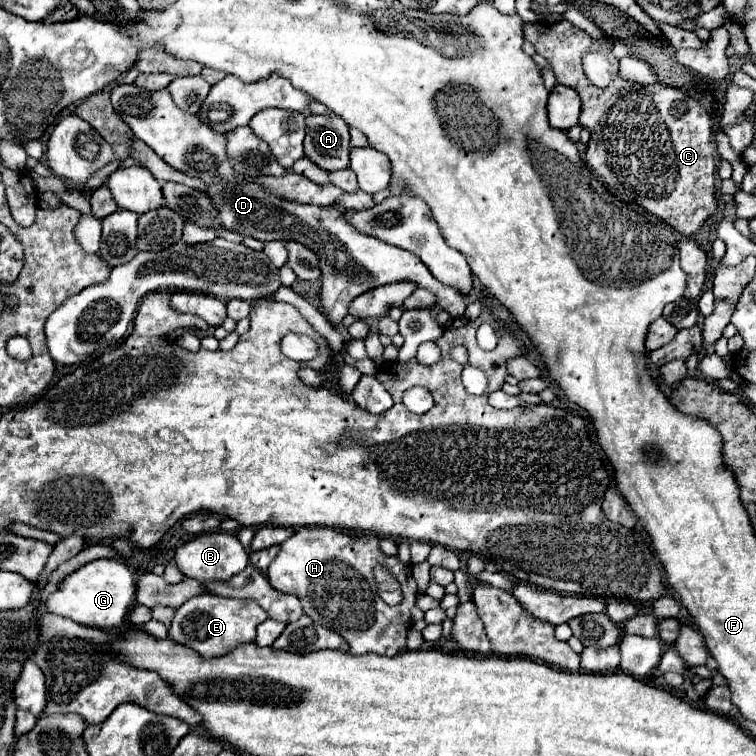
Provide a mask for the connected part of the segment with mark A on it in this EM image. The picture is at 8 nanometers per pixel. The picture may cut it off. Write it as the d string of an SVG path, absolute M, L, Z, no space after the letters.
M309 115L305 155L325 171L349 167L349 125L339 115Z

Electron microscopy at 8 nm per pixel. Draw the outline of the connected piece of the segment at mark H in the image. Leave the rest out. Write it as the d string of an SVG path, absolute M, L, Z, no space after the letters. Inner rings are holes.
M333 527L297 529L281 543L277 557L267 569L267 579L277 591L297 595L303 601L305 615L315 623L347 639L353 655L395 655L405 647L411 627L409 611L417 599L417 585L411 577L411 567L401 563L397 555L387 557L379 549L379 537L375 535L353 535ZM377 563L395 565L395 577L405 595L401 605L391 607L379 597L373 579L373 565Z

